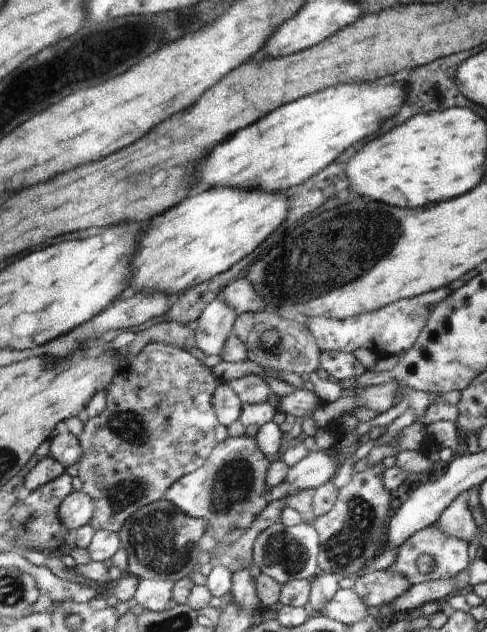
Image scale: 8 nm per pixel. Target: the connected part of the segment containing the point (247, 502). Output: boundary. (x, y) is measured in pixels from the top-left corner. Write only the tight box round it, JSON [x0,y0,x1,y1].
[163,435,272,553]

